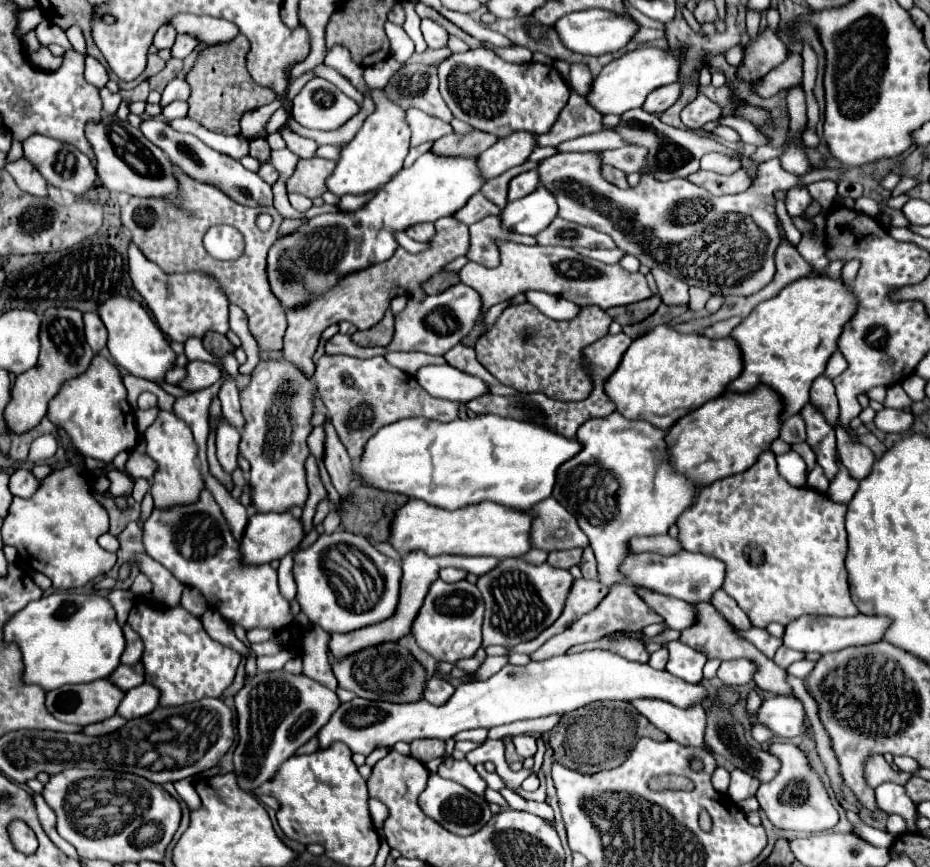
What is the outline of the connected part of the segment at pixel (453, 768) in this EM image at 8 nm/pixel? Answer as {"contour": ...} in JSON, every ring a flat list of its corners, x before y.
{"contour":[[445,758,443,764,439,766,439,772,437,772,441,778,447,778,447,780,453,780,461,786,465,786,467,790,471,790,473,794,479,794,483,796,487,788,485,780,477,774,477,770,465,762,465,760,453,760,453,758]]}

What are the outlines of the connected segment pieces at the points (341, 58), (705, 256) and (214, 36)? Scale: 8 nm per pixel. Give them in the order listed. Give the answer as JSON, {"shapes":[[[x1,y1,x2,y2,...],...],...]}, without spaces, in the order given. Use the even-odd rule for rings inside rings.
{"shapes":[[[333,46,327,52,327,56,325,56,325,64,335,68,341,76,345,76,357,90,365,90,367,88,365,82,363,82,363,74,361,74,363,68,351,60,351,54,349,54,347,48]],[[585,152,585,154,553,154,545,160,539,162,537,172,539,172,539,184,547,188,553,198,557,200,559,212,557,216,577,222,583,226,591,226,599,232,609,234,617,248,621,248,625,254,633,254,635,258,641,260,641,264,653,268,663,268,671,272,673,276,681,278,689,286,701,286,705,290,711,290,713,294,721,296,749,296,765,288,773,274,775,274,775,264,773,256,779,244,779,232,777,232,777,216,775,216,775,200,773,192,775,190,789,190,793,186,807,186,817,180,839,180,843,176,843,168,823,168,823,170,809,170,803,176,795,176,787,172,781,162,767,160,759,166,755,186,751,186,747,192,741,192,737,196,711,196,707,190,687,182,685,178,675,178,669,182,657,182,651,180,651,176,641,176,641,182,635,188,619,190,617,186,609,184,601,176,601,166,597,162,597,152]],[[179,14,173,22,177,32,195,34,201,42,207,44,225,44,231,42,239,34,239,28,231,22,209,18,209,16,191,16,191,14]]]}

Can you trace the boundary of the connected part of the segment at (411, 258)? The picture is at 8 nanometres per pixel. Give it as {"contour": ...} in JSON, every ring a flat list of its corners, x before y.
{"contour":[[447,216,437,220,437,232,431,240,431,248,421,254,409,254,403,248,395,252,395,256,383,264,373,264,371,268,365,268,363,272,355,272,351,276,345,276,331,292,319,296,315,304,307,304,301,308,293,308,287,312,287,332,283,338,283,358,293,364,299,372,303,372,307,378,313,378,315,364,313,354,317,350,321,332,337,324,341,320,355,324,359,330,367,330,383,320,389,304,397,296,405,296,407,300,425,300,427,292,423,290,423,284,437,272,441,272,449,262,453,262,459,256,467,256,469,252,469,230,465,224,459,224,455,218]]}

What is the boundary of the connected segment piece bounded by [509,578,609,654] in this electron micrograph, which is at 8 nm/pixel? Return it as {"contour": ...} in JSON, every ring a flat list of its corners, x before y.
{"contour":[[575,580,573,588,569,592,567,604,563,614,555,620,555,624,551,624,547,630,543,630,535,640,529,642,521,642,517,646,511,646,509,652,521,652,521,654,533,654,539,646,543,646,551,636,563,632,563,628,567,628,567,624,573,624,575,620,579,620,579,616,591,612,593,608,599,606,599,602,607,596,609,588,605,584,601,584,599,580,595,582,587,582,587,580]]}

